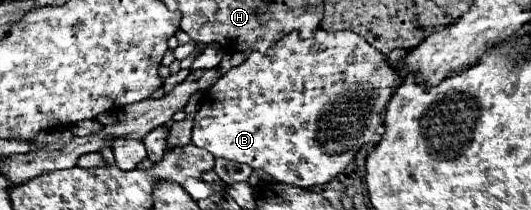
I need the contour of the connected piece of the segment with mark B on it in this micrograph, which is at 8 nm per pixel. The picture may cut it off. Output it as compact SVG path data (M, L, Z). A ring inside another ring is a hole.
M318 29L312 39L300 39L292 31L268 55L254 51L242 65L232 67L218 79L212 99L204 101L194 117L192 143L210 151L214 157L262 169L280 183L298 187L324 185L340 175L354 161L358 149L372 139L376 127L382 123L380 111L390 101L396 81L398 75L386 57L352 31L332 33Z

